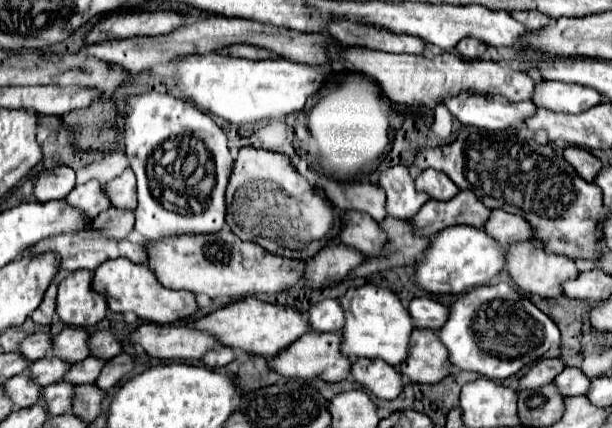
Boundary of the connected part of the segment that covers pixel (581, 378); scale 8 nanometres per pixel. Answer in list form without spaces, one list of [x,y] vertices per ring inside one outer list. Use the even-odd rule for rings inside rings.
[[[565,367],[563,373],[555,377],[553,383],[565,397],[573,397],[573,395],[585,395],[589,391],[591,379],[577,367]]]

